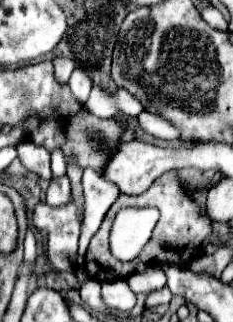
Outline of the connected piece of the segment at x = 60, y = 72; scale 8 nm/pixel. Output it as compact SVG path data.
M55 57L55 59L53 59L53 65L55 65L55 79L57 79L57 83L65 85L65 83L69 81L73 69L75 69L75 63L73 63L71 59Z

